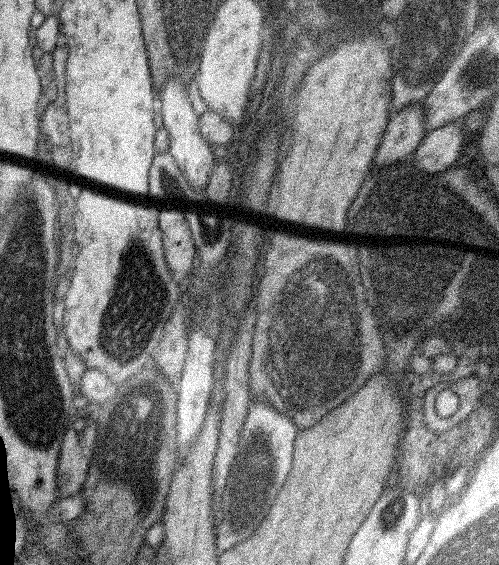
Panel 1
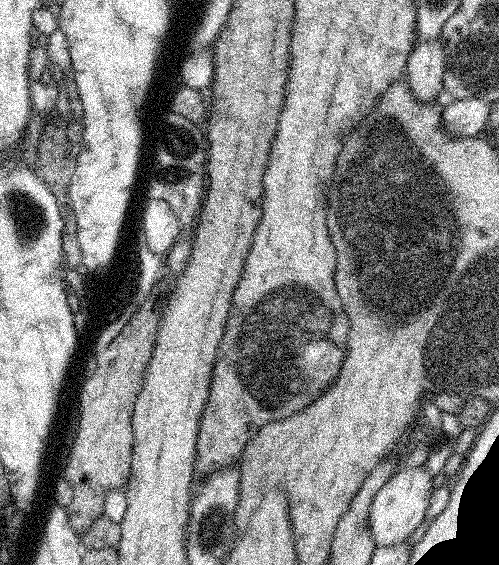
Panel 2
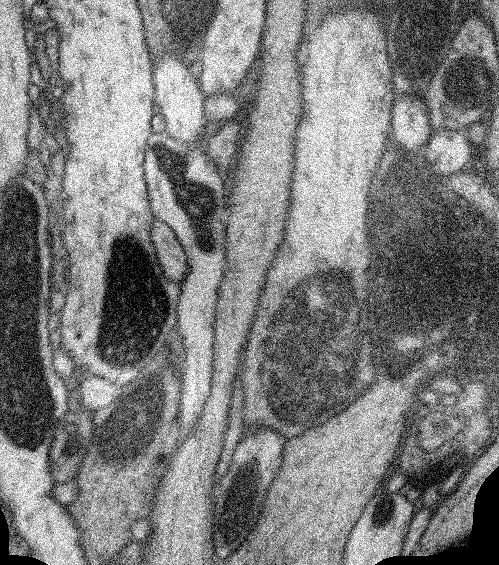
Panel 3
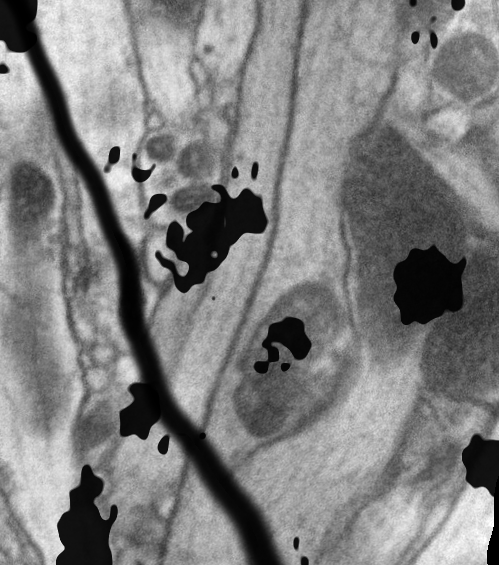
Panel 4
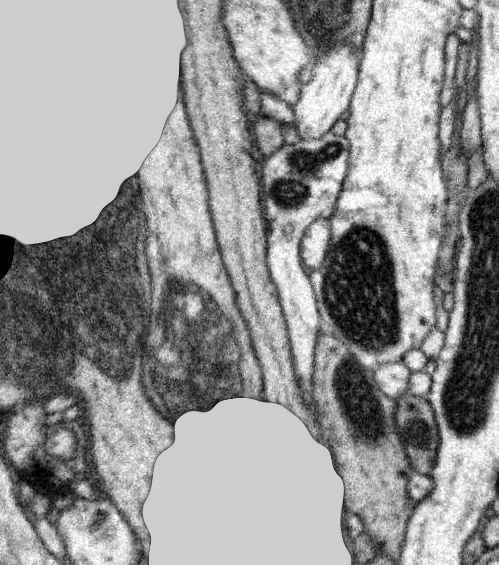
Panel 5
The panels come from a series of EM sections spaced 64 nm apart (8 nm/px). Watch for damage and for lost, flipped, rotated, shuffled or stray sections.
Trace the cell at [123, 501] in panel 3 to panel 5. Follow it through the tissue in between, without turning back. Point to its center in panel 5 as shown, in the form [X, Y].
[358, 423]

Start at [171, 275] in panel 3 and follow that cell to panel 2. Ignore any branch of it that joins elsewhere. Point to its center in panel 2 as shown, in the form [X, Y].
[162, 226]

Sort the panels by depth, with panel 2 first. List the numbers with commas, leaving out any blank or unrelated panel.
2, 4, 5, 3, 1

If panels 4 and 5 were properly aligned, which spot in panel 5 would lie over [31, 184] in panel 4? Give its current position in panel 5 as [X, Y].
[491, 202]

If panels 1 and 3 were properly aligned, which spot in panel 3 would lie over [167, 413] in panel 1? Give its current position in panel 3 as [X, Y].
[166, 420]

